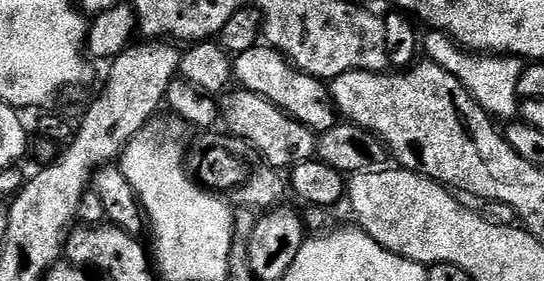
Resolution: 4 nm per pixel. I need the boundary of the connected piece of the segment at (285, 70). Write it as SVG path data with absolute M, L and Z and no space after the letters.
M257 46L238 54L232 60L232 76L241 89L268 99L314 133L326 132L338 123L336 104L332 101L329 85L295 68L277 48Z

